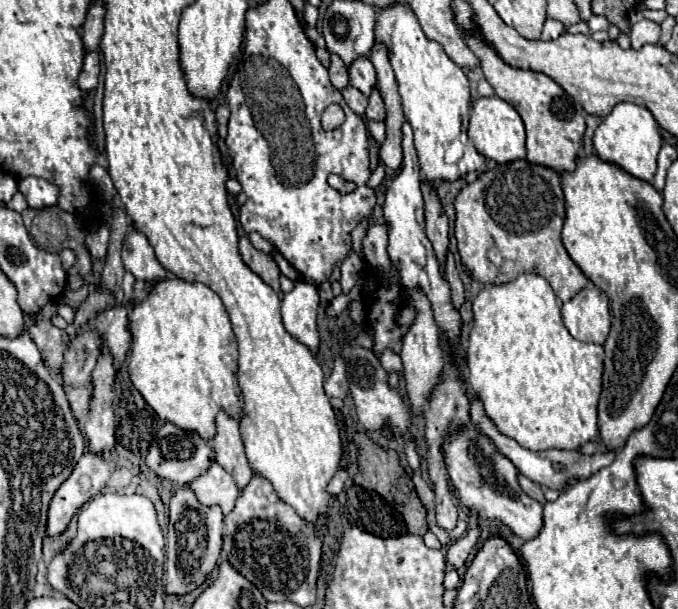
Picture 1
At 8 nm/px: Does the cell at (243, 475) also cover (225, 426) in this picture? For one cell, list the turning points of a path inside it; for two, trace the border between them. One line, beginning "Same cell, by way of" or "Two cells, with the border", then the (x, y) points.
Same cell, by way of (236, 463), (232, 447)

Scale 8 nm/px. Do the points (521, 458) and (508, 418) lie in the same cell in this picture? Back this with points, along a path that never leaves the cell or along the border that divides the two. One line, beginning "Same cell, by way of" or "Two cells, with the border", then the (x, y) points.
Two cells, with the border (470, 392), (476, 393), (481, 398), (486, 414), (494, 420), (500, 432), (516, 440), (520, 446), (531, 451), (542, 451), (548, 448), (578, 451)

